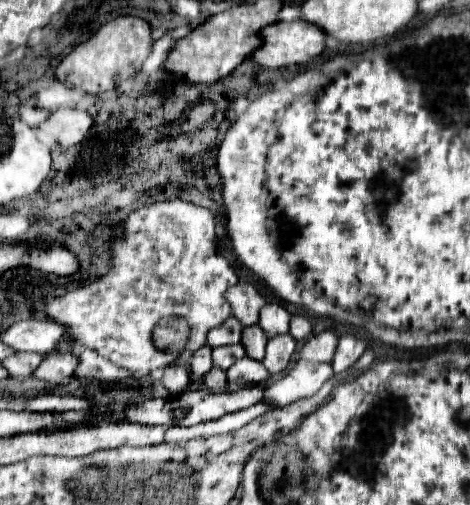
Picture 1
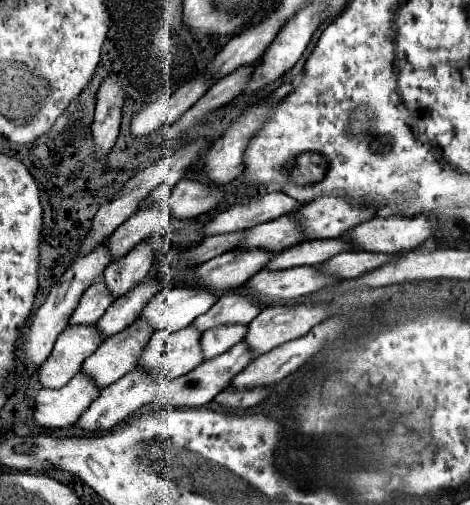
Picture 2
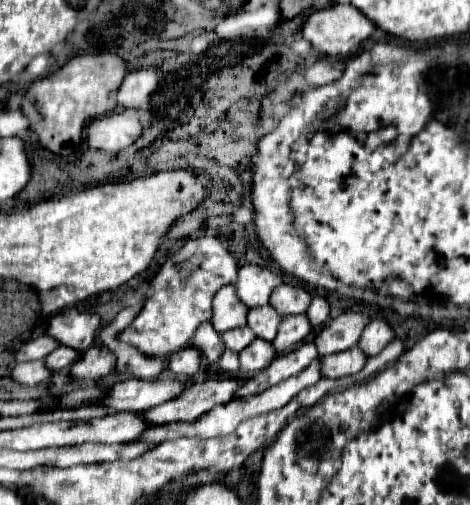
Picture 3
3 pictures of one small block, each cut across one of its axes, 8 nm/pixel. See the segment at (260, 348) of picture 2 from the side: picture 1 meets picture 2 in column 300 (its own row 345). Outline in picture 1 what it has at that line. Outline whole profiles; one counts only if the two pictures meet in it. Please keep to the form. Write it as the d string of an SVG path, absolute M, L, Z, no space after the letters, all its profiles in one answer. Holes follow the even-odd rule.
M322 332L318 336L314 336L312 340L308 340L302 350L300 350L300 358L308 360L312 364L322 364L322 362L332 362L334 358L334 350L338 344L338 336L332 332Z

